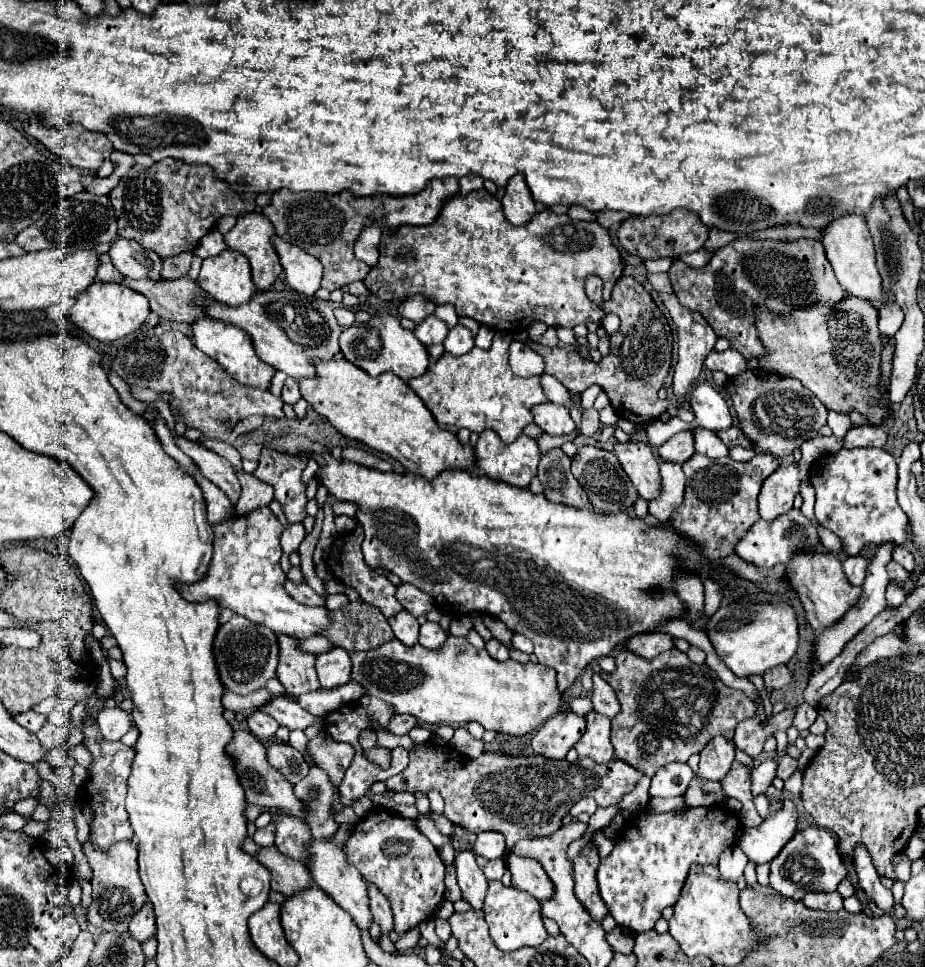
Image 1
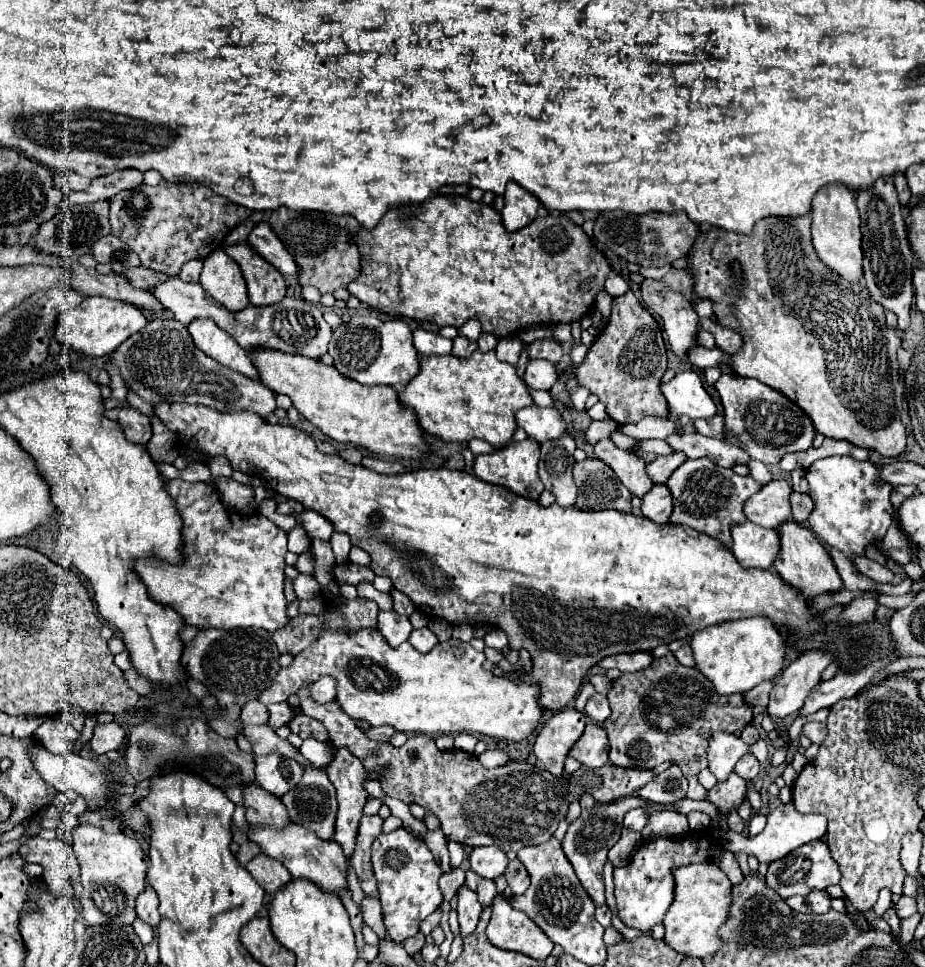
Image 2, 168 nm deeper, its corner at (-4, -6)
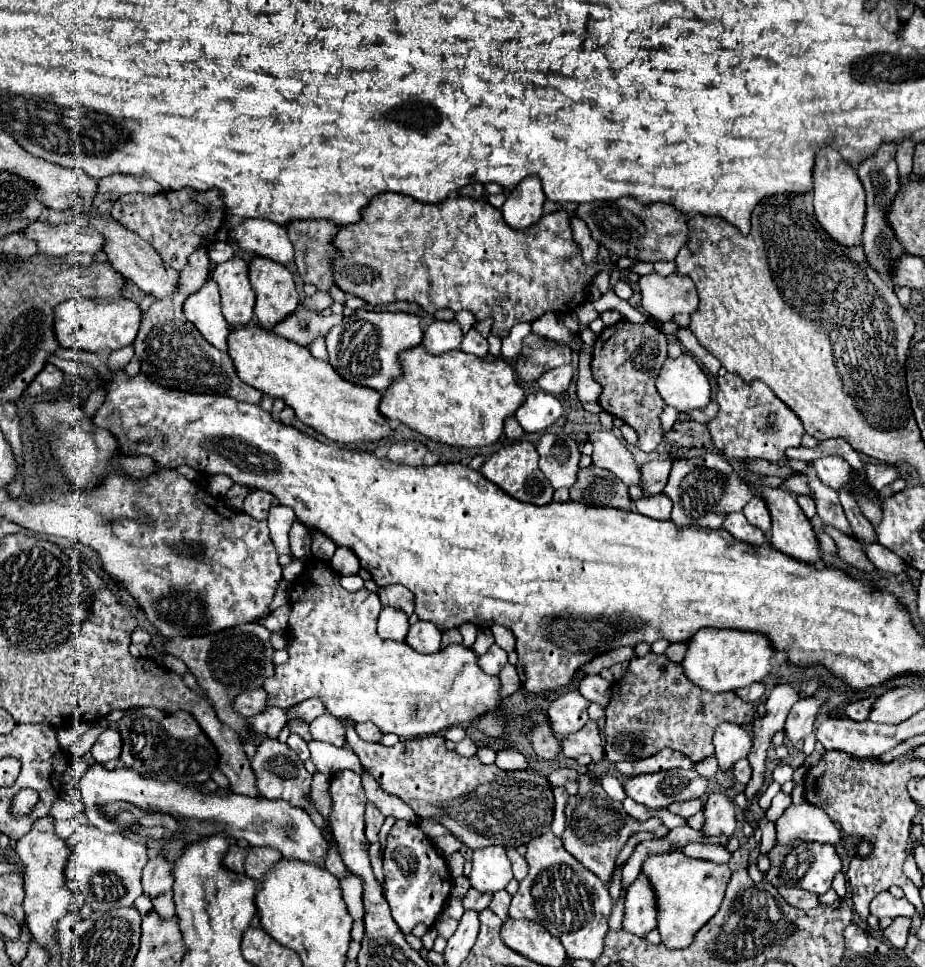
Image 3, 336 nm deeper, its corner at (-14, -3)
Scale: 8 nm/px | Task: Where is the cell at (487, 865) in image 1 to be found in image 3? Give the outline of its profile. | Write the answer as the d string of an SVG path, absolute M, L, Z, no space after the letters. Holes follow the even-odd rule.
M471 888L471 890L465 894L465 898L463 898L463 908L465 910L481 912L481 910L485 910L485 908L489 906L491 896L493 896L493 894L481 894L481 892L475 892L475 890Z

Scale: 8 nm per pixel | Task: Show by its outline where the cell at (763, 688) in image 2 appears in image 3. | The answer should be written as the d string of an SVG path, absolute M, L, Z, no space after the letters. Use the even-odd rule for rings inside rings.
M757 682L757 684L751 684L751 686L747 686L747 688L739 688L739 690L735 690L735 694L737 694L741 700L745 700L745 702L757 704L757 702L763 698L763 694L765 694L765 684Z

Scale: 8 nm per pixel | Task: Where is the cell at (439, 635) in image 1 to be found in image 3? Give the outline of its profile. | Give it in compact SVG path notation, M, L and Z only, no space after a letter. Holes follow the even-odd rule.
M431 622L411 624L405 642L415 648L415 652L437 652L441 646L441 634Z

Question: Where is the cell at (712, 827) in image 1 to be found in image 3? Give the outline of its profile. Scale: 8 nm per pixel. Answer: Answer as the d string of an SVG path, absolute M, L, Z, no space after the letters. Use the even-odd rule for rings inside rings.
M639 876L627 890L623 930L635 936L645 936L657 926L655 892L647 884L645 876Z

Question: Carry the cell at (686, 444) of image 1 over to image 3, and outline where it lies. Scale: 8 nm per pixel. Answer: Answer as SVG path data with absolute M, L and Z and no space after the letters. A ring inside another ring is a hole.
M655 460L655 462L647 462L645 466L641 466L641 476L643 476L643 496L655 496L661 494L665 484L667 484L667 476L671 472L671 464L673 460Z

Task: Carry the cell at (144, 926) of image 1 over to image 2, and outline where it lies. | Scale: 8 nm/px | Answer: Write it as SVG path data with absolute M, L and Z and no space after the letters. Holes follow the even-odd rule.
M147 885L145 891L137 897L137 917L139 917L143 923L147 923L147 925L157 927L157 925L159 925L159 919L161 919L157 907L159 907L157 893L153 891L153 887Z

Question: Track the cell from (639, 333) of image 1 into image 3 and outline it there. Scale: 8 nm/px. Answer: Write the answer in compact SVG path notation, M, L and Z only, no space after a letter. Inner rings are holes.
M619 320L617 324L607 326L593 344L591 370L595 380L603 386L599 406L607 414L621 418L637 432L635 446L643 452L653 452L663 440L659 414L665 408L665 400L659 396L655 380L665 358L667 358L667 336L649 322L631 324L627 320Z

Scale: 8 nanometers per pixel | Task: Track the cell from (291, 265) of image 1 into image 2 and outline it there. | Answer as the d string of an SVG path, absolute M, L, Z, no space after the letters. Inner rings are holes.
M259 223L251 233L247 243L263 257L267 259L273 267L277 267L283 275L291 275L297 277L297 263L295 259L289 255L289 251L285 251L283 243L277 239L277 235L271 231L269 223Z

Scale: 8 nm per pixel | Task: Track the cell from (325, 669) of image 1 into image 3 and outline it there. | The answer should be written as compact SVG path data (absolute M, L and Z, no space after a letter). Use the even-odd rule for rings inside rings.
M305 700L297 706L291 706L287 710L287 722L293 722L293 720L301 720L301 722L307 722L311 724L317 716L321 716L325 712L325 706L321 700Z

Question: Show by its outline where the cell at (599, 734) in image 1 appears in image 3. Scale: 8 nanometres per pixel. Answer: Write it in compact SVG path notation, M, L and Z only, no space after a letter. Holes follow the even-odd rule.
M589 720L579 732L563 738L563 754L571 760L577 760L581 754L591 754L593 762L599 762L605 754L603 738L597 722Z

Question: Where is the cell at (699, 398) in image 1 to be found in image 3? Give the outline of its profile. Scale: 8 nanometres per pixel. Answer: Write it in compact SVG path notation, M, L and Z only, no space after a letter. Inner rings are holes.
M683 352L677 358L667 356L657 376L657 392L669 406L675 406L679 412L703 408L709 404L711 396L709 380L695 358L689 356L689 352Z

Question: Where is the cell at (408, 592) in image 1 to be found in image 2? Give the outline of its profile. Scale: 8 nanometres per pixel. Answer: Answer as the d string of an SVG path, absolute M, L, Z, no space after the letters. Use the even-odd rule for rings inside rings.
M391 589L391 595L393 595L393 609L395 609L397 613L409 617L409 615L415 611L413 601L411 601L409 597L405 597L405 593L401 593L401 591L397 591L397 589Z

